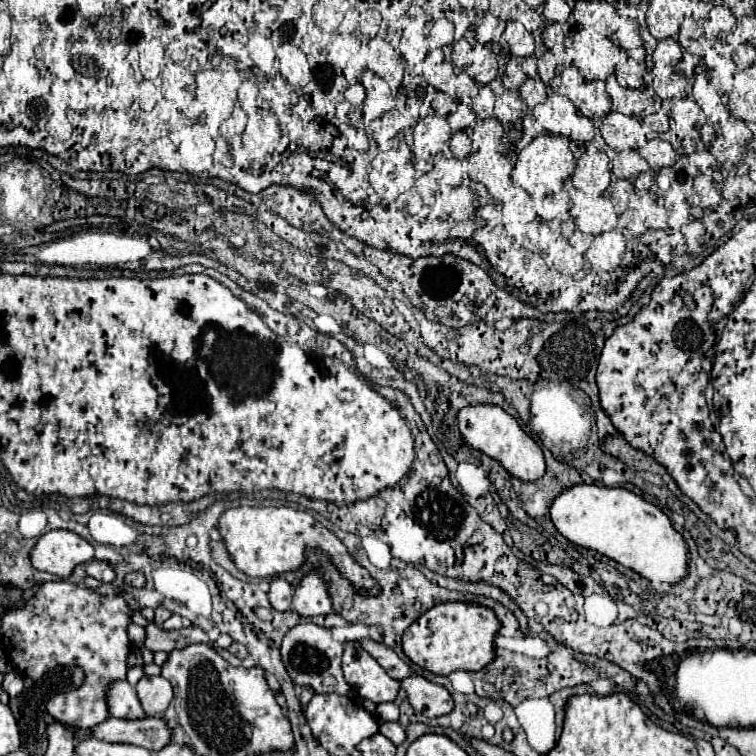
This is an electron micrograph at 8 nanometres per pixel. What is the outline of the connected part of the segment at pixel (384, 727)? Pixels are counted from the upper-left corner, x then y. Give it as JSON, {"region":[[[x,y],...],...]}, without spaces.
{"region":[[[385,722],[385,724],[381,724],[379,732],[381,732],[383,736],[387,736],[395,746],[403,744],[403,740],[405,740],[405,730],[403,730],[397,722]]]}

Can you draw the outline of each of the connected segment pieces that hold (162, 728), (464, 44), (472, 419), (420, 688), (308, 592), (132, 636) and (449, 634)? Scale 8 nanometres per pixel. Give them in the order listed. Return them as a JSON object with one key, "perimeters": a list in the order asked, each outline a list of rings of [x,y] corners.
{"perimeters":[[[[107,718],[105,722],[91,728],[91,736],[103,742],[135,744],[151,752],[161,750],[169,744],[171,734],[163,718],[145,718],[145,720],[119,720]]],[[[454,34],[451,57],[456,67],[471,68],[472,78],[482,85],[489,84],[498,75],[498,63],[489,46],[482,44],[471,46],[464,34]]],[[[467,406],[459,414],[459,430],[463,438],[479,452],[497,460],[511,476],[523,482],[535,482],[545,474],[545,460],[541,448],[527,436],[517,420],[497,406]]],[[[409,676],[399,680],[399,684],[405,688],[409,704],[427,718],[449,714],[449,710],[453,710],[451,694],[443,686],[437,686],[423,676]]],[[[311,570],[301,584],[295,588],[293,596],[293,610],[299,612],[303,618],[313,616],[327,616],[331,612],[331,598],[325,590],[325,582],[317,570]]],[[[134,623],[128,626],[128,636],[134,647],[142,649],[144,647],[145,640],[145,628],[138,626]]],[[[449,602],[449,604],[437,604],[431,610],[427,610],[409,630],[403,634],[403,652],[405,656],[437,674],[437,676],[449,676],[455,670],[481,670],[495,658],[495,634],[499,630],[499,620],[489,608],[467,604],[467,602]]]]}

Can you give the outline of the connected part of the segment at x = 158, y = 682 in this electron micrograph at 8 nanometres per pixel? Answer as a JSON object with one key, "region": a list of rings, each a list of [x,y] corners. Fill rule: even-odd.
{"region":[[[143,676],[137,682],[137,696],[147,716],[163,714],[173,698],[173,686],[163,676]]]}

